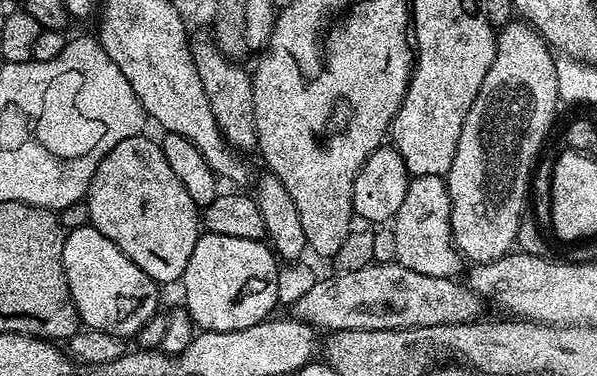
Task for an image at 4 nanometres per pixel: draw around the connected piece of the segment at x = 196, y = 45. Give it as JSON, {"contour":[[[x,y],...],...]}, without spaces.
{"contour":[[[210,35],[190,37],[193,62],[197,66],[197,74],[201,78],[201,86],[205,86],[205,98],[209,98],[209,106],[213,106],[213,118],[217,118],[217,126],[223,131],[223,137],[231,147],[240,153],[248,154],[256,151],[257,118],[253,110],[252,73],[242,67],[242,63],[230,60],[214,42]]]}

